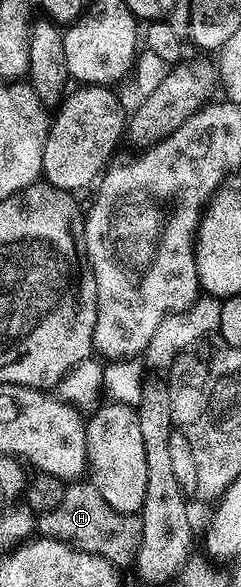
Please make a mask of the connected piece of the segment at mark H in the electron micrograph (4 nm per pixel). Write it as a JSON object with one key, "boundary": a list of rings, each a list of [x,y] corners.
{"boundary":[[[92,481],[70,482],[63,493],[63,501],[59,501],[59,505],[46,515],[37,515],[35,527],[44,538],[65,543],[87,555],[97,555],[118,569],[134,566],[137,550],[143,541],[140,518],[137,515],[120,515],[111,509]]]}

